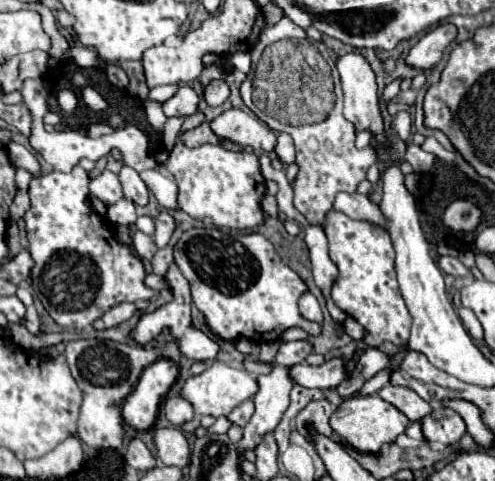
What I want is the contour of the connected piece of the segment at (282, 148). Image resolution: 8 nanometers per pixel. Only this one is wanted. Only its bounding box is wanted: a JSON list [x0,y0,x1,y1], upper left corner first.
[274,134,294,166]

